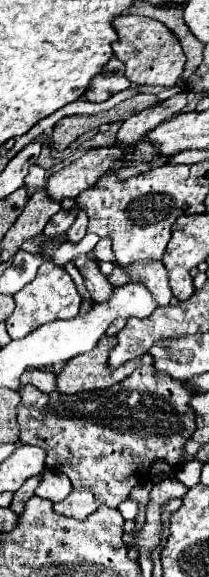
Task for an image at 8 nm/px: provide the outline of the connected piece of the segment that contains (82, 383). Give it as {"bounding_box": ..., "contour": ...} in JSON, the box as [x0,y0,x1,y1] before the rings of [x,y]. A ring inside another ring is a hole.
{"bounding_box":[56,337,152,393],"contour":[[[102,337],[98,345],[64,363],[64,367],[56,375],[56,391],[58,393],[82,393],[92,389],[106,389],[116,385],[124,377],[128,377],[136,367],[144,363],[152,363],[150,355],[128,361],[128,369],[108,369],[108,353],[112,351],[112,337]]]}

